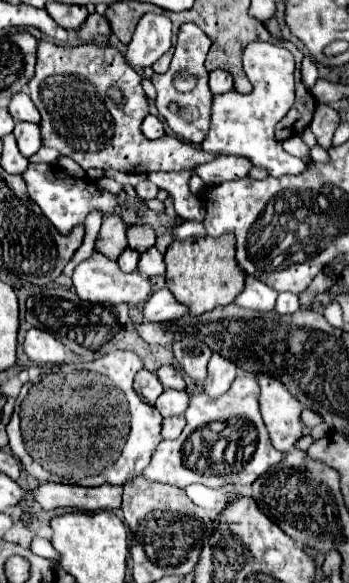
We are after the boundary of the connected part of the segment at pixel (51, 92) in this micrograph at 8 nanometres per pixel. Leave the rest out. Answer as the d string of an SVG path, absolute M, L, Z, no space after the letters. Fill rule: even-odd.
M42 38L38 42L36 72L28 88L30 98L42 116L42 146L56 148L62 156L72 158L84 170L114 168L130 174L150 174L156 170L188 172L218 158L218 154L204 152L176 136L148 140L140 132L140 124L148 114L148 98L142 88L142 78L126 64L122 52L112 46L56 46L52 40ZM112 84L124 90L128 102L122 108L116 108L106 96L106 90Z

